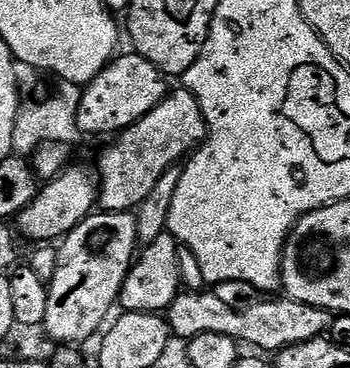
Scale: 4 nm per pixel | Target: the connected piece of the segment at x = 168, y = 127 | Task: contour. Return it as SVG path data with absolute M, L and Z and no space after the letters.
M182 86L176 88L176 92L175 89L168 91L166 98L149 110L145 118L118 133L112 139L115 141L100 154L97 204L102 211L130 212L138 209L139 204L149 198L153 186L161 182L161 174L190 157L207 139L207 123L197 98Z

